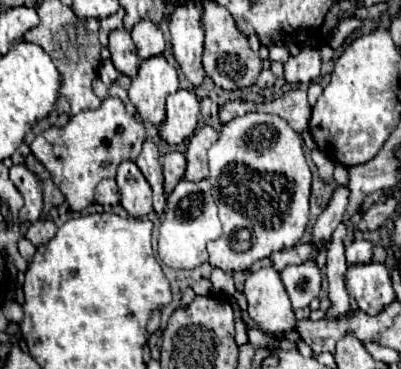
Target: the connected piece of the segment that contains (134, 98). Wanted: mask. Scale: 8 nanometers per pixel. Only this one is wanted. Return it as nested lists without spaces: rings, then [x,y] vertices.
[[[151,56],[151,60],[143,60],[139,66],[137,78],[133,78],[129,88],[129,100],[135,104],[139,116],[145,122],[159,126],[165,120],[165,98],[171,92],[179,90],[179,74],[177,70],[165,60],[165,56]]]

